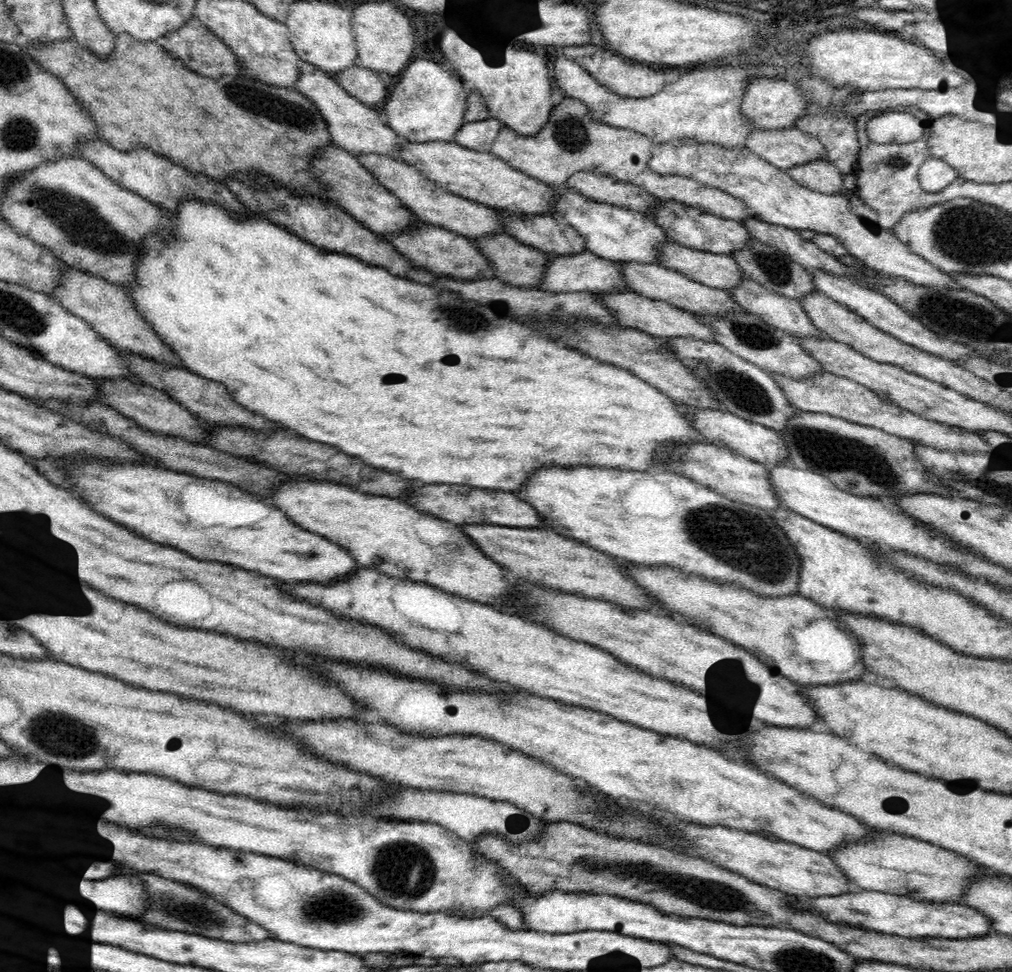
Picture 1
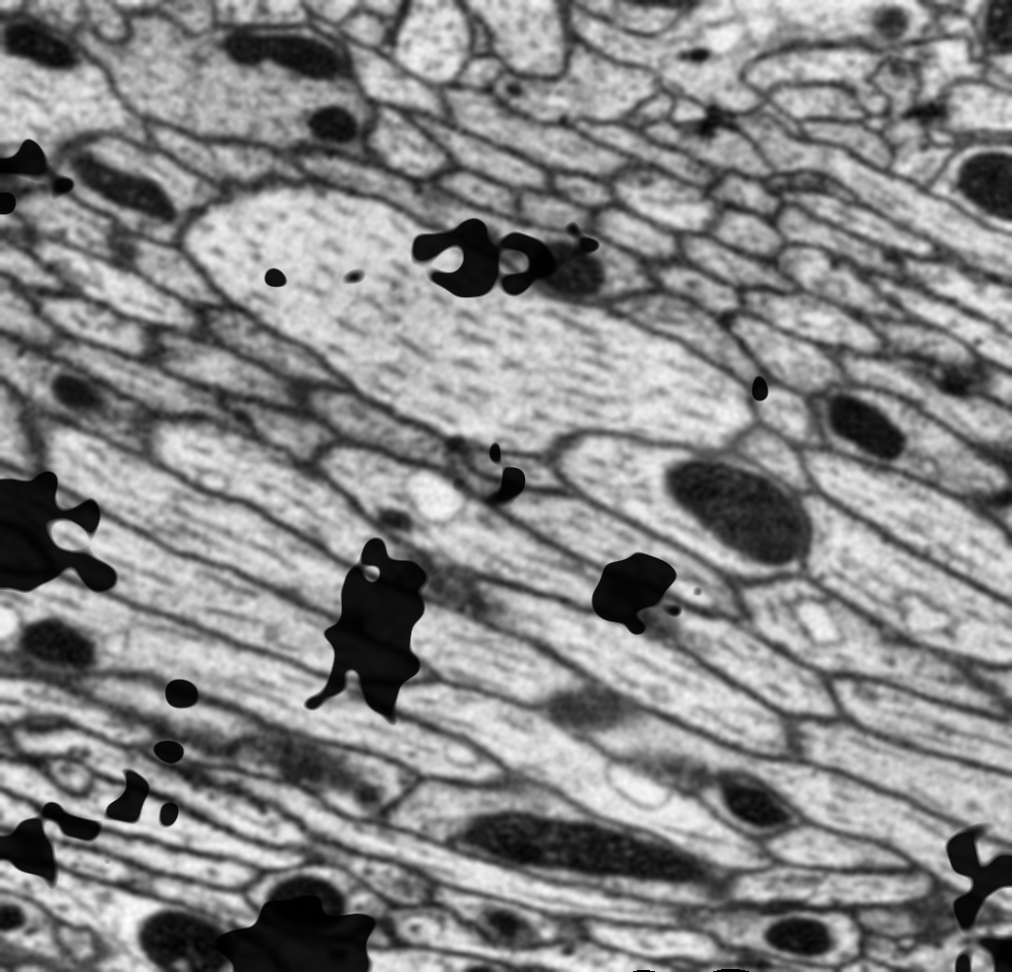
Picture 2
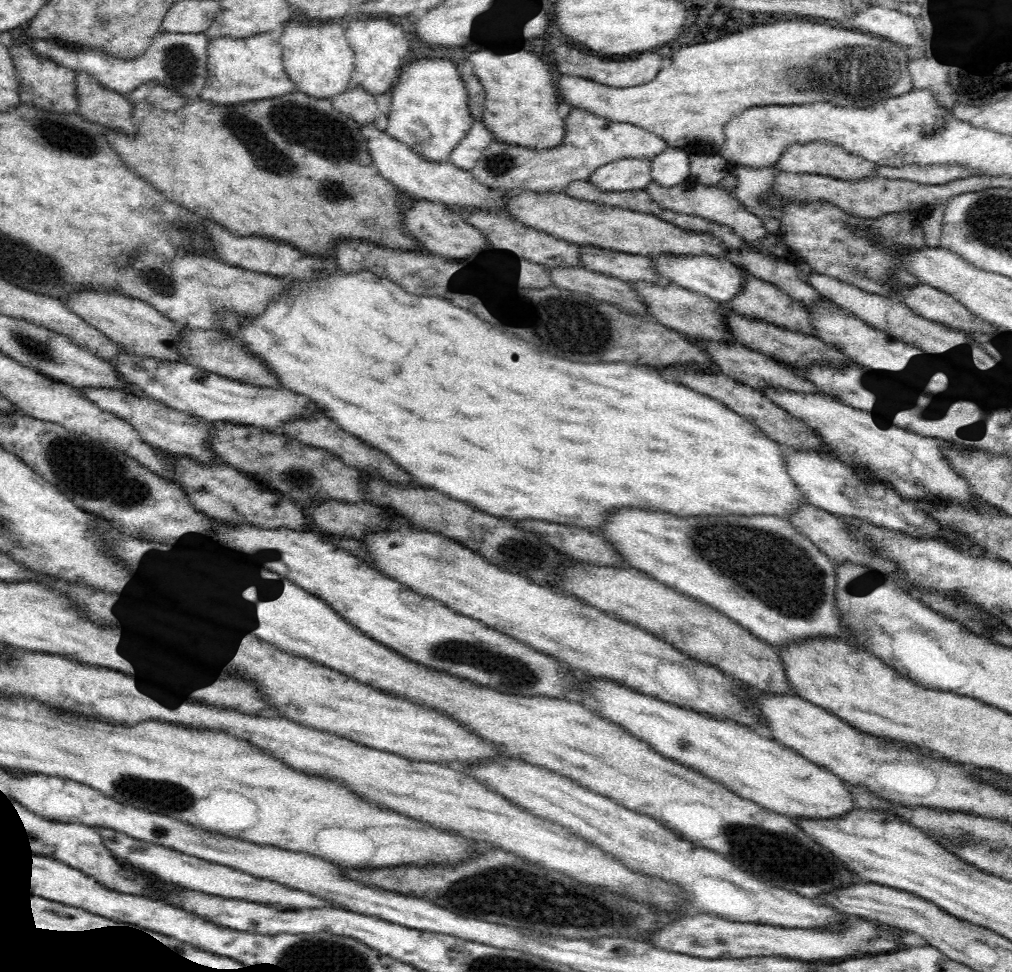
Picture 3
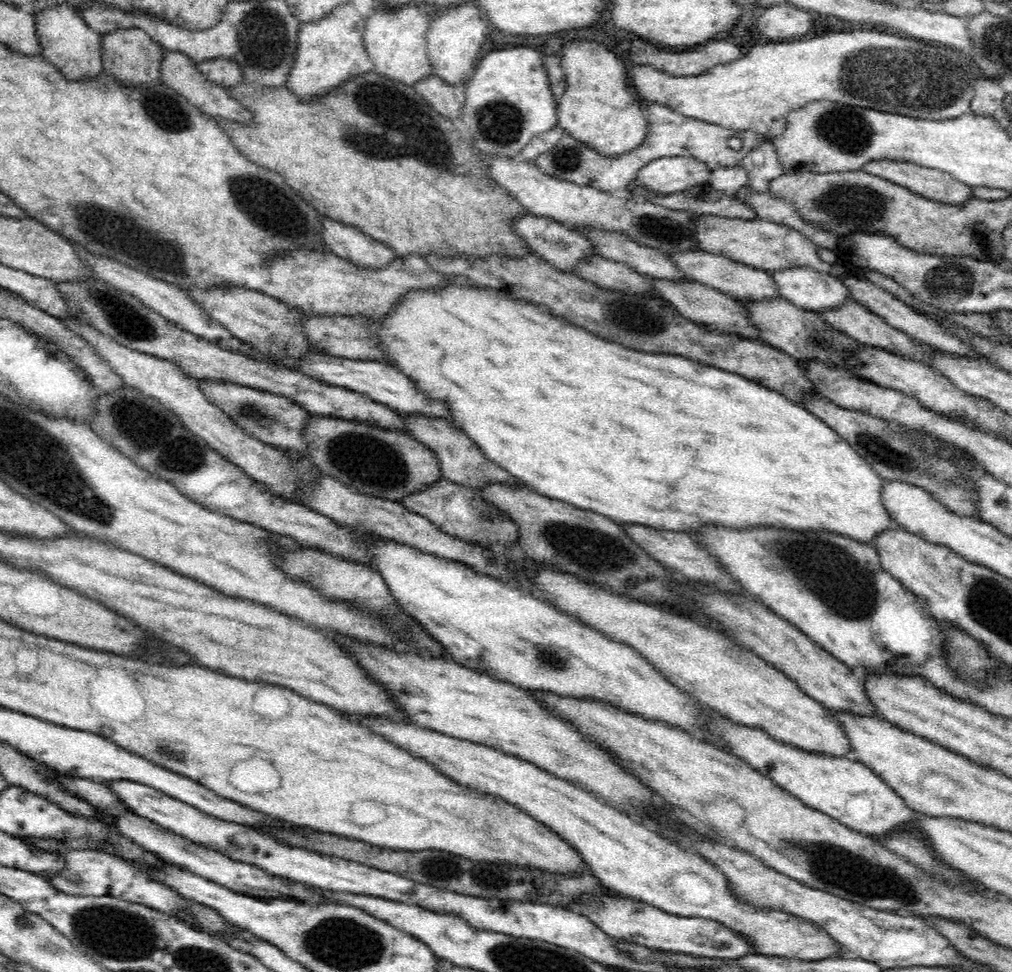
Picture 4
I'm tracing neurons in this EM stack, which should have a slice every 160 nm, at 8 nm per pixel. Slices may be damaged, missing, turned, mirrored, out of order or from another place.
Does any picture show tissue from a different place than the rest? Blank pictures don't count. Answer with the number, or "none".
none

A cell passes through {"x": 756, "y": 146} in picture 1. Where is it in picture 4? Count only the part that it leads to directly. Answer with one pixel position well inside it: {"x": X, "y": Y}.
{"x": 935, "y": 185}

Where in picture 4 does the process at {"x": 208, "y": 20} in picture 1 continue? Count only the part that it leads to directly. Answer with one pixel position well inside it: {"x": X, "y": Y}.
{"x": 331, "y": 51}

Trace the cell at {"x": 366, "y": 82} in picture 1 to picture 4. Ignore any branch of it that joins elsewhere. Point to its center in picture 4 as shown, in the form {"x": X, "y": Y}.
{"x": 440, "y": 95}

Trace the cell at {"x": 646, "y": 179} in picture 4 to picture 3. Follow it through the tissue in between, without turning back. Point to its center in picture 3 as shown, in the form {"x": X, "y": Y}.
{"x": 626, "y": 174}

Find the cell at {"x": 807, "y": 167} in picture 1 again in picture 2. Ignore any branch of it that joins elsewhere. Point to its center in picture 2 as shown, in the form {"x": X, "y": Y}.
{"x": 873, "y": 148}

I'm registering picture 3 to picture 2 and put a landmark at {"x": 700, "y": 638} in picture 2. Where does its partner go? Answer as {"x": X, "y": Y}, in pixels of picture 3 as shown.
{"x": 710, "y": 690}

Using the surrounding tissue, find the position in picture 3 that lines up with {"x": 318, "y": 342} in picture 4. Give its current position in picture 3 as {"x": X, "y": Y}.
{"x": 259, "y": 372}

